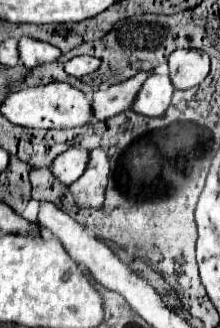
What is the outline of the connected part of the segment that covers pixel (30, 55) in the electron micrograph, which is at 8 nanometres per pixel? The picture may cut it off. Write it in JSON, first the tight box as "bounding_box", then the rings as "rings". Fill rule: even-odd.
{"bounding_box":[19,37,61,69],"rings":[[[33,37],[19,39],[19,57],[27,69],[57,61],[59,55],[61,55],[61,51],[51,43],[45,43],[45,41],[39,41]]]}

